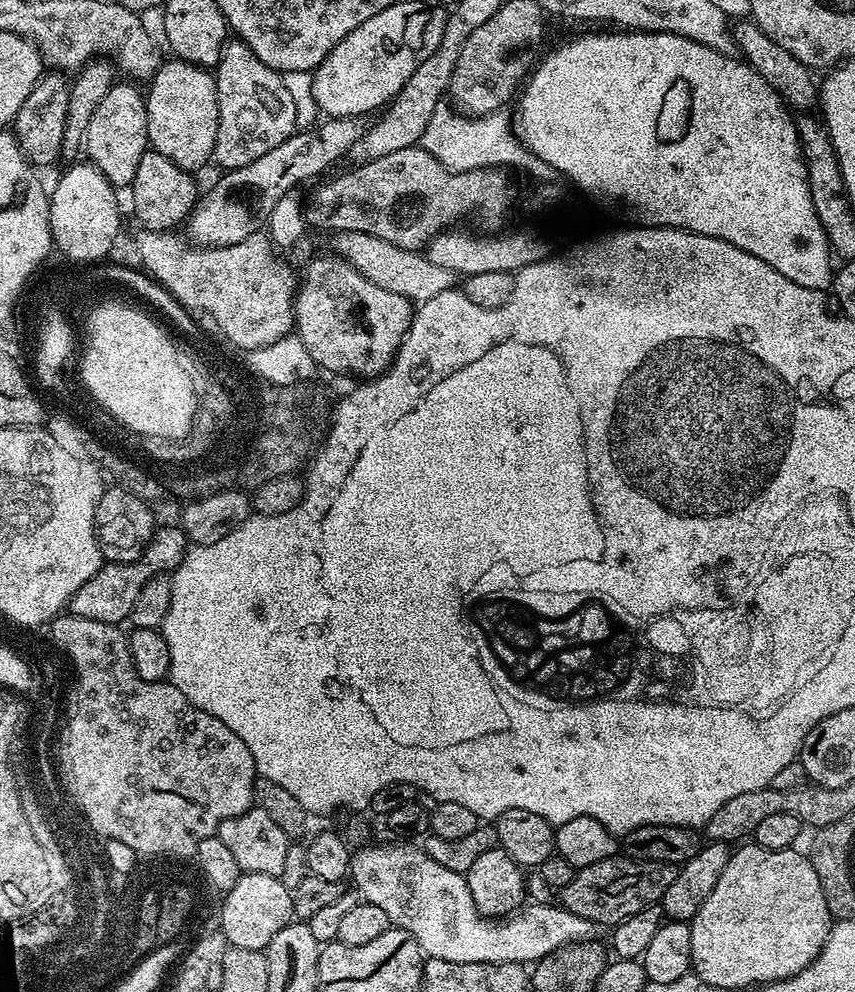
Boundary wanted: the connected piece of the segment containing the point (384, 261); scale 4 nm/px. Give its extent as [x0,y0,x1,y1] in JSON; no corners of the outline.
[330,230,457,305]

